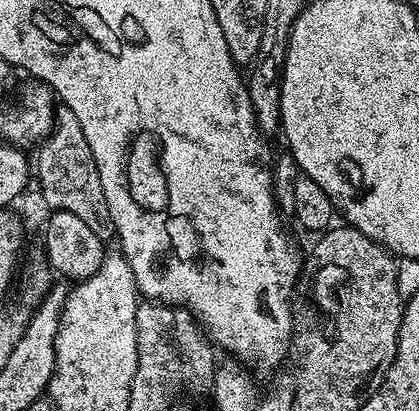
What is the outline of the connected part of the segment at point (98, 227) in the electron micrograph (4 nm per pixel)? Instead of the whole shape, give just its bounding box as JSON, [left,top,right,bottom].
[34,105,115,243]

